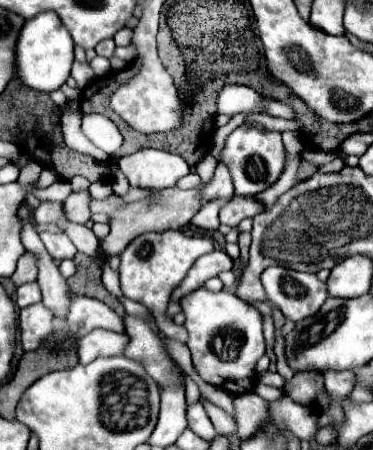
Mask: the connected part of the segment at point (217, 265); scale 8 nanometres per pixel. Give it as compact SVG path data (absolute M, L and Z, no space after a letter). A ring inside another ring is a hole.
M213 250L209 254L205 254L203 258L199 258L195 262L195 266L189 270L187 278L173 290L171 300L179 300L185 294L191 294L191 290L197 290L203 286L205 280L217 276L223 270L231 270L233 268L233 258L223 252L223 250Z

